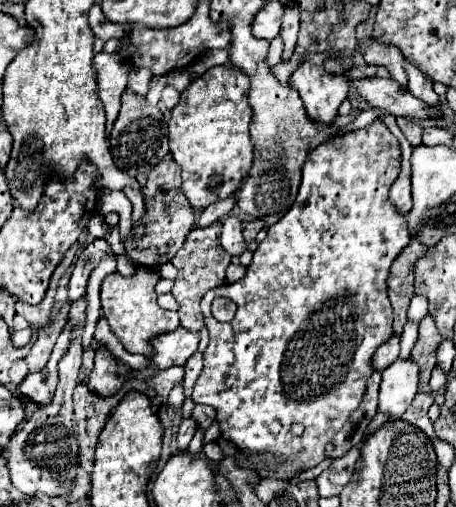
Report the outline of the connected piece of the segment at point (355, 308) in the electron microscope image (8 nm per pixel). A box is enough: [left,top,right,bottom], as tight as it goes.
[192,119,410,469]

